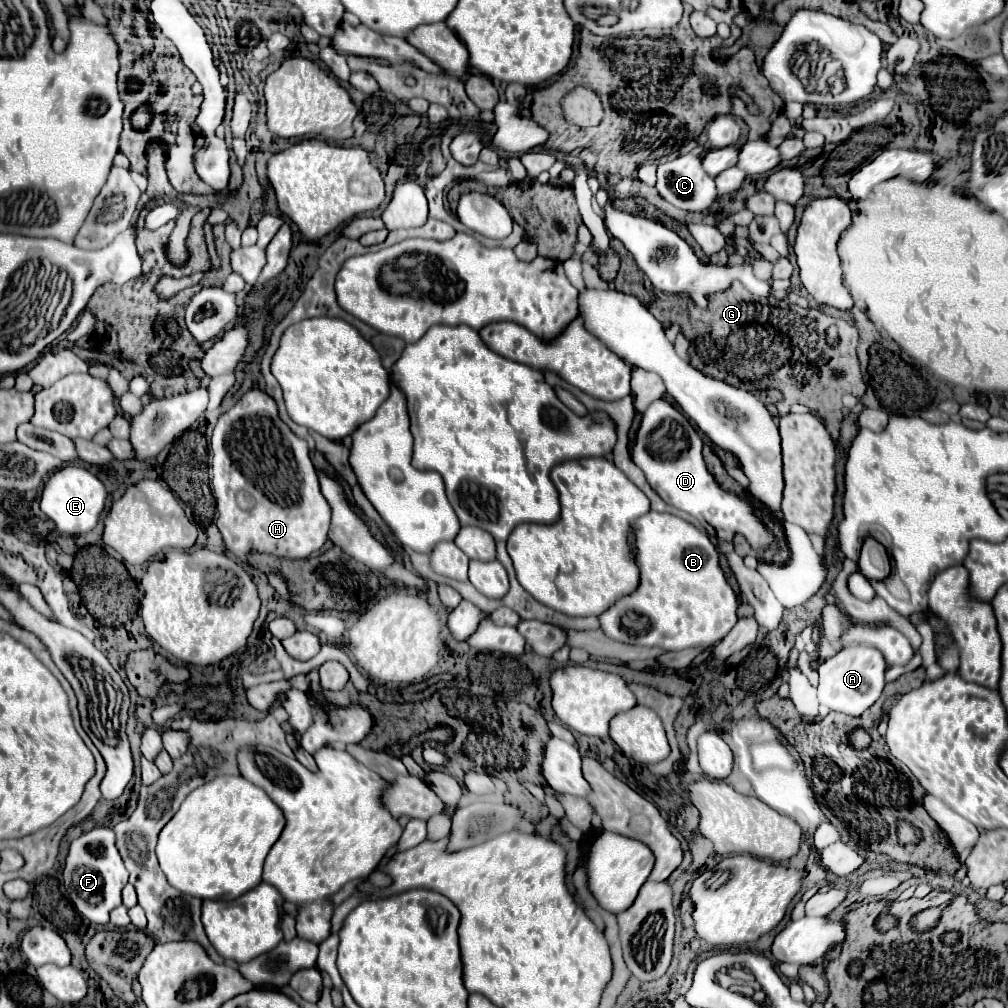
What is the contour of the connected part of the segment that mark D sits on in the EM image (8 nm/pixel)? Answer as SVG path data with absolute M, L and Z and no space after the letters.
M664 399L650 403L650 407L642 413L642 421L636 431L636 443L630 447L630 457L644 471L646 481L664 503L696 517L716 539L732 541L736 533L742 533L752 547L768 547L772 541L772 533L754 515L752 505L718 487L704 465L702 439L688 419L684 419L684 415Z

